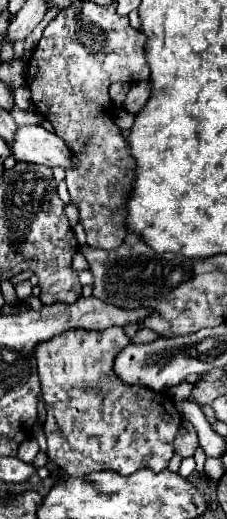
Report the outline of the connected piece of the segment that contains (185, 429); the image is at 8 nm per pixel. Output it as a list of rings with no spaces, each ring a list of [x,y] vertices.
[[[187,421],[181,423],[181,429],[175,437],[175,451],[181,455],[181,457],[191,457],[197,449],[197,433],[195,433],[195,427]]]

